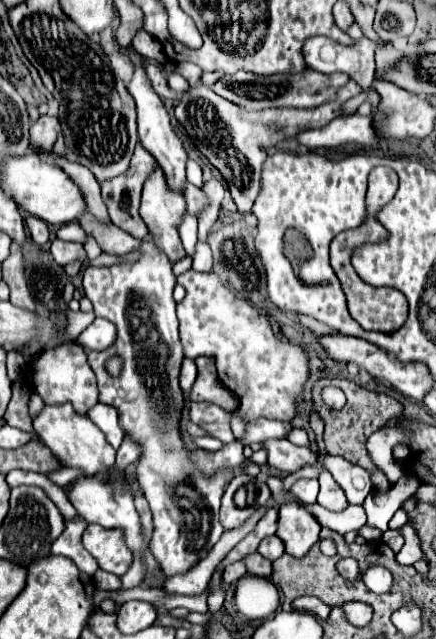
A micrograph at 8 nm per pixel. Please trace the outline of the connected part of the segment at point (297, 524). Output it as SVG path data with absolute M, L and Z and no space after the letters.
M285 501L279 505L279 521L277 521L277 537L285 543L285 551L293 557L303 557L313 543L319 541L321 525L303 509L299 501Z

